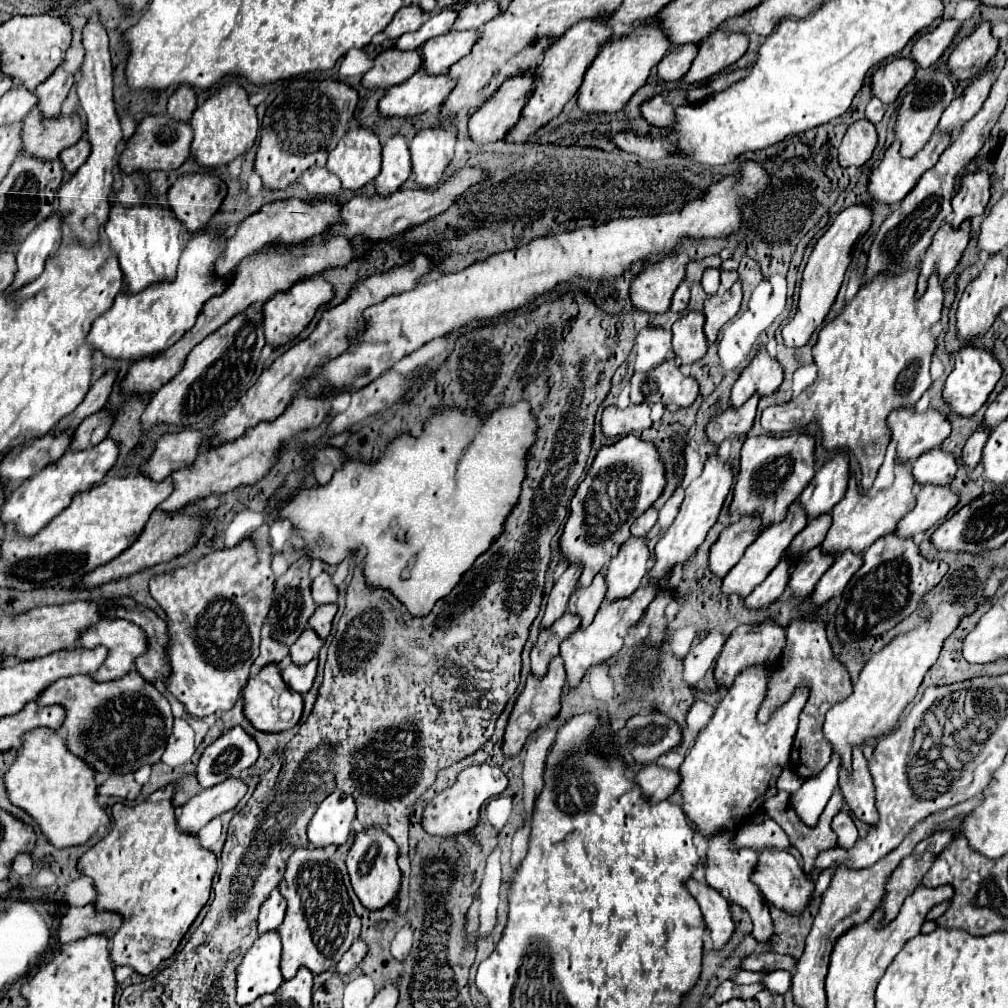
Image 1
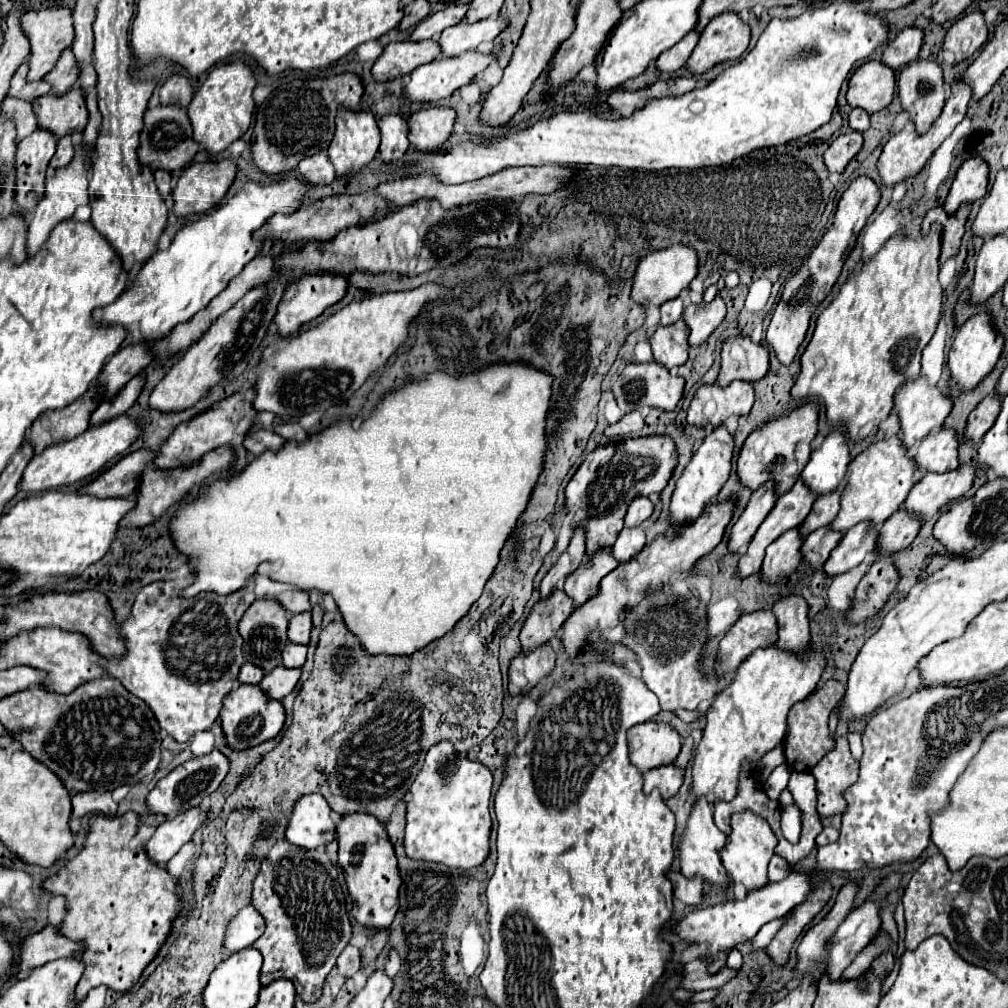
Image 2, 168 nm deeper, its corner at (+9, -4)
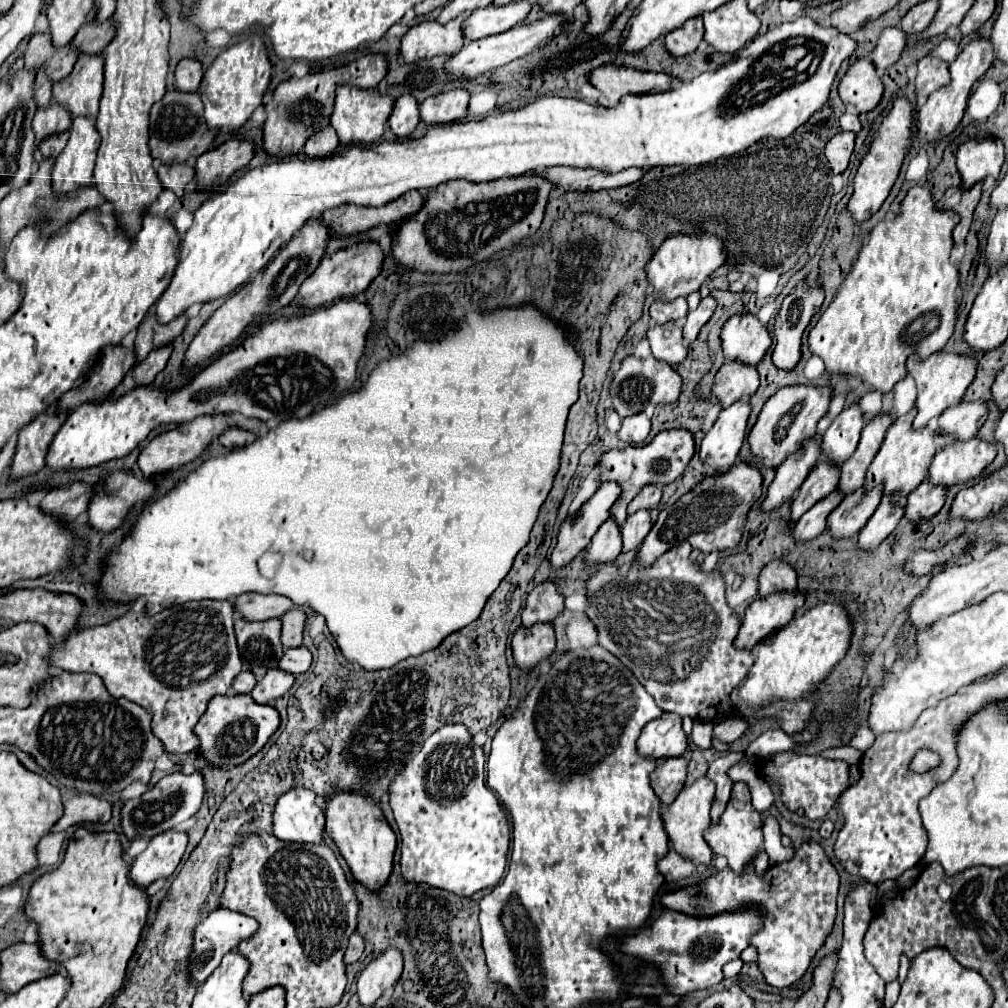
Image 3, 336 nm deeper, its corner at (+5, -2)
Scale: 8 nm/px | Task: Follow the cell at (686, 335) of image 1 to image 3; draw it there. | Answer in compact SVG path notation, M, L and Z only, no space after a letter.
M677 322L655 324L647 332L651 352L657 360L667 362L671 366L679 366L687 358L687 346L683 344L681 326Z

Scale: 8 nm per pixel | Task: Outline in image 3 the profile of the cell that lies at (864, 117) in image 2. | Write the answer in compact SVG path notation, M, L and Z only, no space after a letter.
M845 112L845 114L839 118L839 124L841 124L841 130L851 130L851 132L855 132L855 134L861 130L859 116L849 114L849 112Z

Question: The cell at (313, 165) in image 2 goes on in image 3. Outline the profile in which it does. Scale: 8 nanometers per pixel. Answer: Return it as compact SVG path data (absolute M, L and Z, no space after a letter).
M327 126L315 134L311 134L305 142L305 154L309 158L323 158L323 156L329 156L331 152L335 152L339 146L339 138L337 138L337 132L333 126Z

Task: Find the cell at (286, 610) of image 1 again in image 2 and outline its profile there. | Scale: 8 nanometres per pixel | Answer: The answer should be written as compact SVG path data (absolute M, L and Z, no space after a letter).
M257 598L239 622L239 634L245 640L243 642L243 654L247 654L245 660L261 666L267 672L279 666L281 654L289 642L287 630L289 630L289 614L287 610L283 610L283 604L279 604L275 598Z

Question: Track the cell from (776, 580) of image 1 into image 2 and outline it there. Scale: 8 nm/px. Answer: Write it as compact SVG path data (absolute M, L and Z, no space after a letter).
M797 528L781 534L767 548L767 554L761 566L761 580L769 584L777 584L779 580L791 576L801 562L801 554L799 554L801 544L803 544L803 538L799 536Z

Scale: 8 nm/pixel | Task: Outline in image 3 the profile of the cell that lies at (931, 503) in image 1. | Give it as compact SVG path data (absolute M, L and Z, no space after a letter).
M977 436L967 442L953 440L935 454L929 468L929 480L945 486L953 486L959 480L971 480L979 476L995 456L995 444L987 444Z

